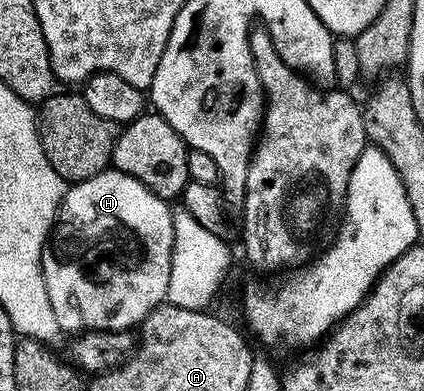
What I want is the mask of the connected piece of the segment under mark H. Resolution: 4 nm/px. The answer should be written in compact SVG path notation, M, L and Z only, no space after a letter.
M106 170L95 177L79 183L72 183L63 193L63 202L59 206L51 235L47 237L47 244L43 247L43 277L45 290L49 290L49 302L53 302L53 314L57 314L57 322L63 327L64 333L78 334L84 330L131 330L142 325L145 317L167 299L169 286L169 270L171 269L171 255L173 254L173 218L172 205L153 194L137 178L118 170Z

